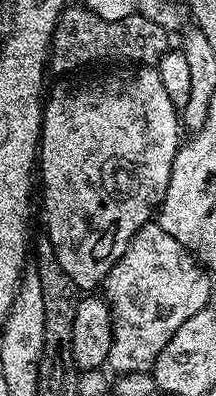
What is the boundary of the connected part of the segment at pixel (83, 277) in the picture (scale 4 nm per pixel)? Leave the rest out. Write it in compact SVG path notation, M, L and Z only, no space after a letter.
M137 65L125 70L129 71L123 72L122 75L105 75L102 79L89 79L86 83L61 83L50 95L48 92L43 103L39 148L39 191L41 187L41 203L45 206L44 234L51 241L53 252L63 273L67 273L67 277L71 277L71 281L75 281L77 288L85 293L92 292L104 284L107 273L111 273L119 257L127 253L135 233L139 233L141 226L150 222L151 216L160 208L163 197L167 193L171 165L175 161L175 153L179 146L179 138L177 139L179 109L171 105L171 97L167 97L166 91L163 90L163 81L159 81L156 66Z

